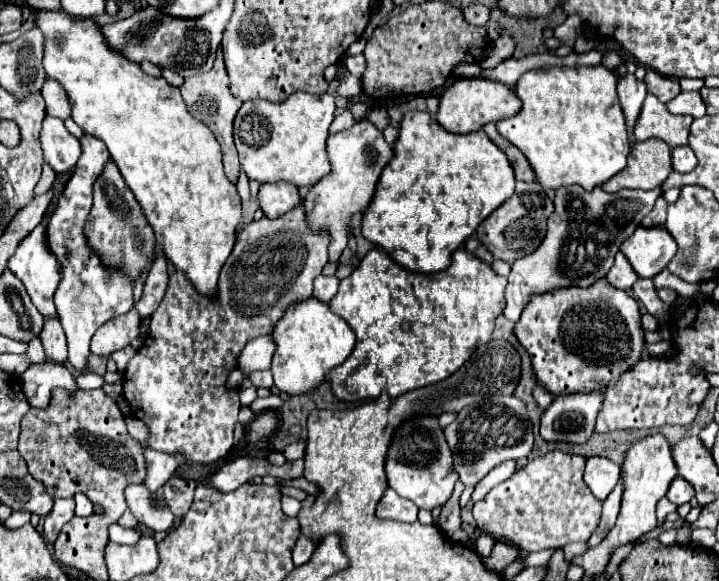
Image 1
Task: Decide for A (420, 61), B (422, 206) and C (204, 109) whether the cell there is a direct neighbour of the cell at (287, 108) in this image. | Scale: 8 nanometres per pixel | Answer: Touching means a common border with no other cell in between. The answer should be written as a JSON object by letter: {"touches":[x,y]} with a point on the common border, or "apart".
{"A":"apart","B":"apart","C":{"touches":[233,137]}}

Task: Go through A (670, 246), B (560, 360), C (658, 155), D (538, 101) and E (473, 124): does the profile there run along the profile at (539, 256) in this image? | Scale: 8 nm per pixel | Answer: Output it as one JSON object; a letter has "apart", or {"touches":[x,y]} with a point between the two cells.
{"A":{"touches":[628,236]},"B":{"touches":[557,288]},"C":{"touches":[628,188]},"D":{"touches":[579,185]},"E":"apart"}

